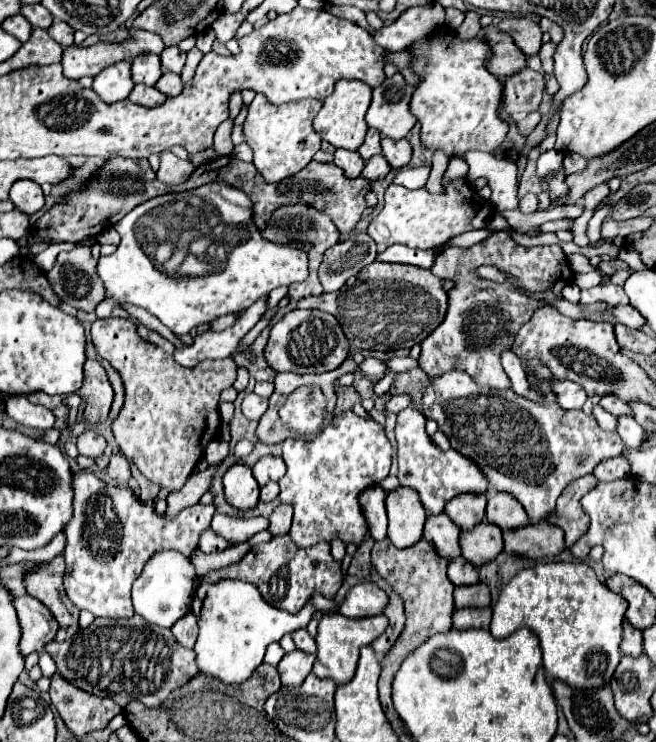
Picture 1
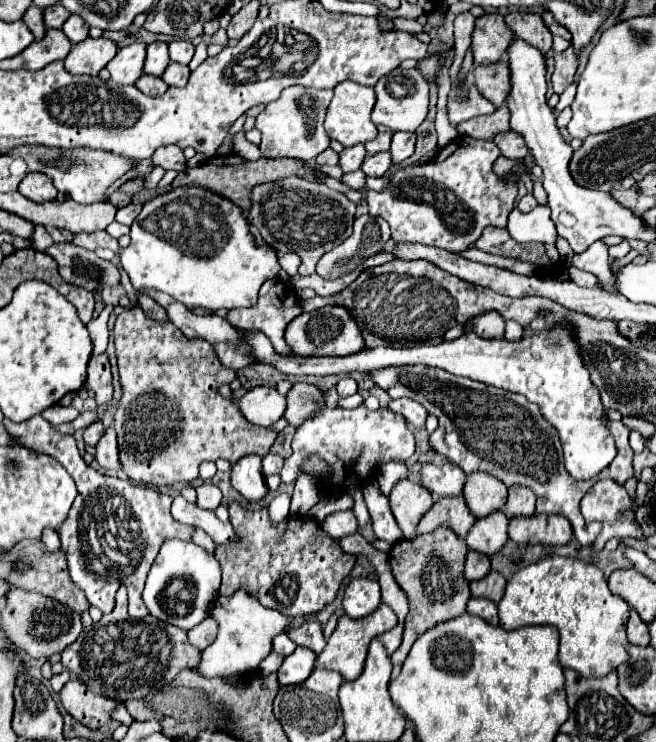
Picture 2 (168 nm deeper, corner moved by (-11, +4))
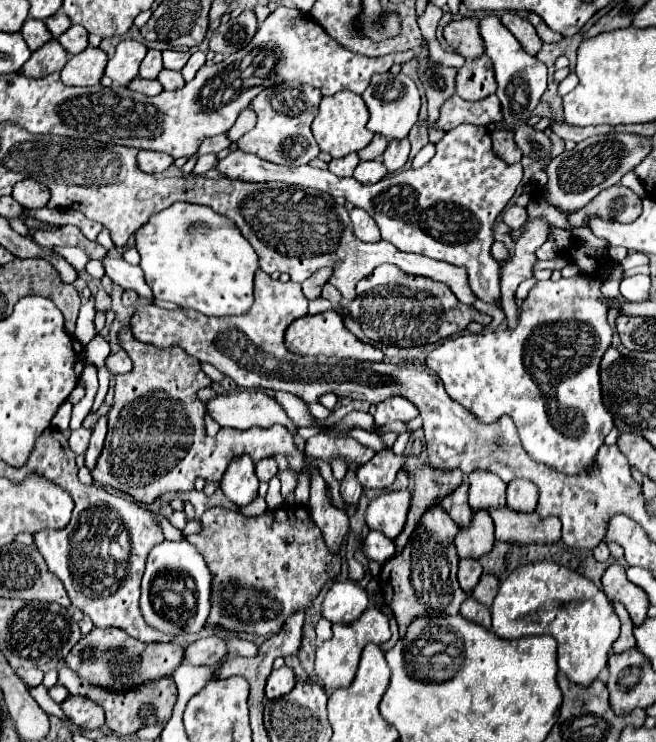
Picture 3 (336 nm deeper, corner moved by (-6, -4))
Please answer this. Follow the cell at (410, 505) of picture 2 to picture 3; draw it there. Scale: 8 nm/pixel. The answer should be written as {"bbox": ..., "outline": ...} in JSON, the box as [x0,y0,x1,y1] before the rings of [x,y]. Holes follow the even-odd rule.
{"bbox":[366,491,410,539],"outline":[[[388,491],[370,501],[366,509],[366,525],[382,531],[388,539],[396,539],[406,523],[410,507],[410,491]]]}

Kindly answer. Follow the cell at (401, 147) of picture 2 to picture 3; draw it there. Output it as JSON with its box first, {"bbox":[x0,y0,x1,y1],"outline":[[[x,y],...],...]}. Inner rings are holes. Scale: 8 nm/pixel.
{"bbox":[382,139,410,173],"outline":[[[408,139],[390,141],[384,155],[382,155],[382,163],[386,165],[388,173],[400,171],[404,167],[404,163],[408,161],[408,153],[410,153],[410,141]]]}

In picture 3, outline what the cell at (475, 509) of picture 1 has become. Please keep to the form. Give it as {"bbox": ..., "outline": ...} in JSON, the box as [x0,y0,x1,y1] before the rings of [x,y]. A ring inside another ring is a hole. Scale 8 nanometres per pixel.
{"bbox":[470,471,506,511],"outline":[[[474,471],[470,481],[470,507],[474,511],[506,505],[506,483],[490,471]]]}

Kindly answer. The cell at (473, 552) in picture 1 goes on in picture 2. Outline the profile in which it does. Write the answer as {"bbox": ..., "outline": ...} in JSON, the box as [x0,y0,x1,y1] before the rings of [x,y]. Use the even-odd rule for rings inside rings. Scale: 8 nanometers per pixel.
{"bbox":[465,511,509,555],"outline":[[[495,511],[475,521],[471,531],[467,533],[465,543],[483,555],[495,555],[509,541],[507,527],[509,517],[503,511]]]}

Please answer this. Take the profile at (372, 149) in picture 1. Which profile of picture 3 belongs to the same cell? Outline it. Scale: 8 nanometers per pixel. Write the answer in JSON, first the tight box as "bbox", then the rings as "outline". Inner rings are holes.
{"bbox":[358,135,388,161],"outline":[[[374,135],[372,143],[370,143],[368,147],[364,147],[364,149],[360,149],[360,151],[358,151],[360,161],[372,161],[372,159],[380,159],[380,157],[382,157],[382,153],[386,151],[386,145],[388,145],[388,141],[386,141],[382,135]]]}

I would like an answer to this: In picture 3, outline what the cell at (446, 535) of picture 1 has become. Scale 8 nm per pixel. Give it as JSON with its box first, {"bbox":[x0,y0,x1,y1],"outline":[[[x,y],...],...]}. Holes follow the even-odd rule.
{"bbox":[442,479,472,527],"outline":[[[464,479],[462,485],[446,495],[442,501],[442,509],[456,521],[458,527],[464,527],[472,519],[472,507],[468,505],[468,481]]]}

